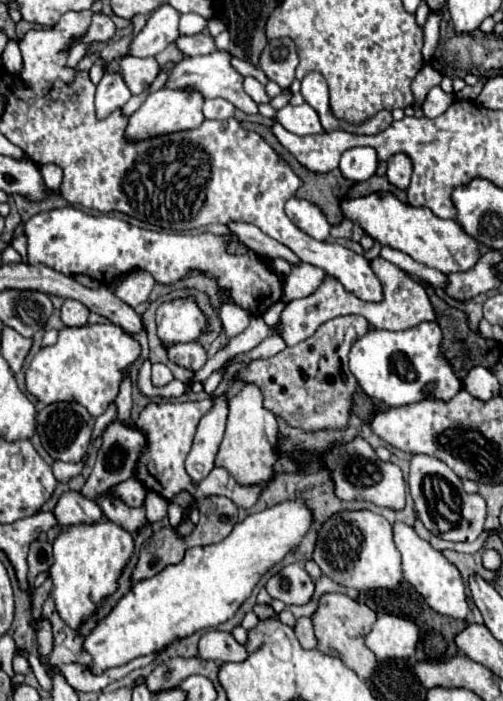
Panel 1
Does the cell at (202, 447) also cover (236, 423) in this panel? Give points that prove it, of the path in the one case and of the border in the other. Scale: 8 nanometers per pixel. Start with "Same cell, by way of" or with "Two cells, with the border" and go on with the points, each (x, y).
Two cells, with the border (215, 467), (218, 449), (223, 441), (226, 430), (226, 417), (229, 415), (228, 398)

